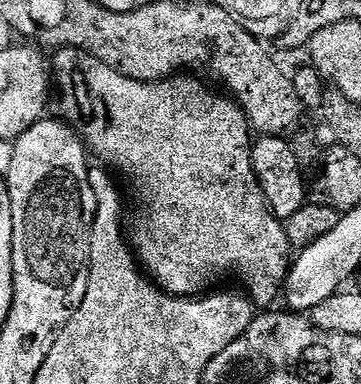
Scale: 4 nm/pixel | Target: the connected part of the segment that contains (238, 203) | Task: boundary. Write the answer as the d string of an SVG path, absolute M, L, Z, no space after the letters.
M63 47L55 50L53 55L52 91L55 96L58 94L58 104L55 107L53 104L52 107L53 114L67 127L74 130L75 135L82 140L87 152L93 158L95 155L104 166L114 167L115 173L130 186L130 195L134 198L134 220L128 225L125 224L124 231L128 236L128 246L135 260L140 264L141 270L167 295L175 297L198 297L211 289L217 288L214 286L217 283L224 282L225 279L235 279L243 287L239 288L259 308L269 308L273 304L270 302L277 295L279 298L280 292L283 290L288 270L286 254L291 254L292 248L286 239L283 220L275 219L270 214L270 208L266 206L266 198L254 181L254 170L250 164L252 135L248 130L246 117L243 115L241 108L236 106L233 98L227 97L225 94L222 94L223 96L213 95L204 84L197 83L194 79L182 79L186 77L174 77L169 81L159 81L157 83L141 83L135 79L124 77L116 69L96 61L96 57L78 51L74 47Z

